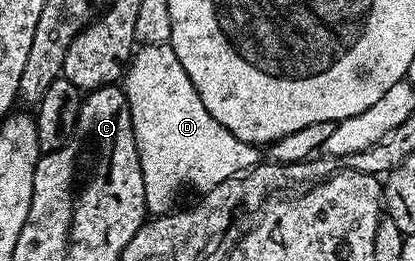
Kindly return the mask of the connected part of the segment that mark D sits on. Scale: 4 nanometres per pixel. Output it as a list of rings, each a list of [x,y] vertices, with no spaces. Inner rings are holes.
[[[170,43],[142,45],[132,55],[121,87],[127,95],[148,213],[172,211],[175,196],[171,192],[182,184],[206,190],[252,167],[253,160],[247,157],[253,152],[252,145],[229,134],[229,130],[205,110],[201,94],[197,94],[193,82],[189,82],[189,74],[185,74],[185,66],[177,62]]]

